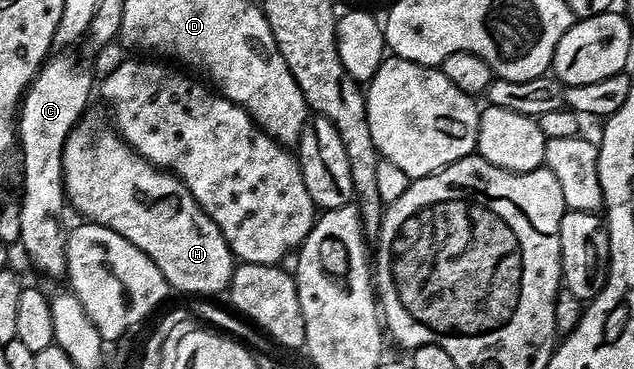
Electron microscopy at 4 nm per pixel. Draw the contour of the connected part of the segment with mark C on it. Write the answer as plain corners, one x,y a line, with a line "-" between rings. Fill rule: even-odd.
55,55
46,58
32,83
26,87
16,116
21,177
19,247
25,250
35,270
53,279
65,275
67,231
61,228
61,214
67,211
67,200
61,153
70,131
84,116
81,114
89,103
89,94
95,91
92,70
86,64
84,67
73,55

